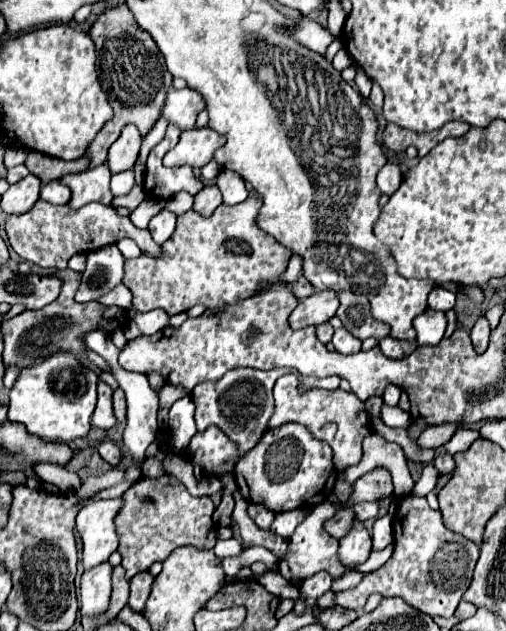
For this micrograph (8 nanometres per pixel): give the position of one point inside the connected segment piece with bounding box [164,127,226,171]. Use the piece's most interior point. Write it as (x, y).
(196, 147)

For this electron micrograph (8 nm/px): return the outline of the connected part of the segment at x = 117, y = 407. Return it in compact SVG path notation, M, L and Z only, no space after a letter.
M122 389L114 391L114 415L116 415L118 423L126 423L126 399L124 399Z

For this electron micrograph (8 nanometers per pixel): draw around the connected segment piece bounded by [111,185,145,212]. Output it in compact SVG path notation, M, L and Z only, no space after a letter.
M136 185L127 195L115 197L111 205L113 207L126 207L130 212L145 199L145 191L142 186Z

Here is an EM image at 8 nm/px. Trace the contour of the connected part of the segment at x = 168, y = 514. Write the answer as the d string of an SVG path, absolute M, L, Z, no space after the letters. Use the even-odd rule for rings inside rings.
M162 475L158 479L142 477L122 495L122 499L124 507L116 517L116 527L120 535L118 551L122 555L126 579L132 579L140 571L148 571L156 561L164 561L180 545L194 545L198 549L212 549L216 545L212 499L192 497L172 475ZM146 497L150 499L148 503L142 501Z

